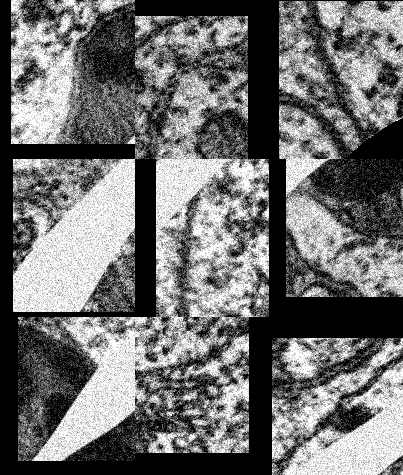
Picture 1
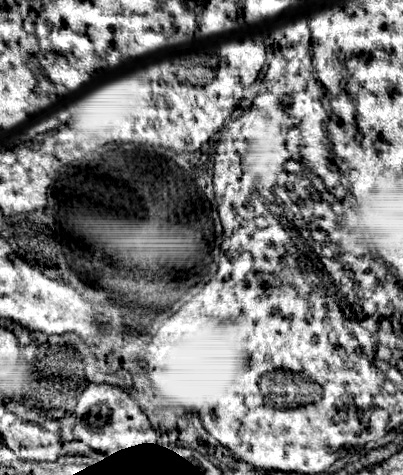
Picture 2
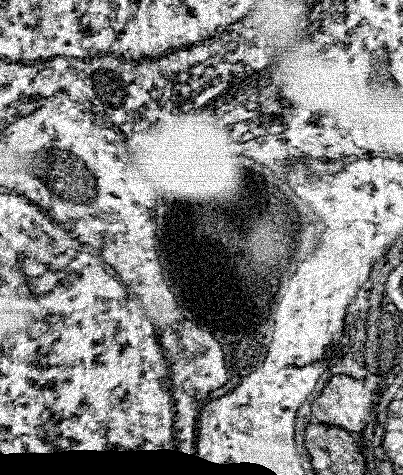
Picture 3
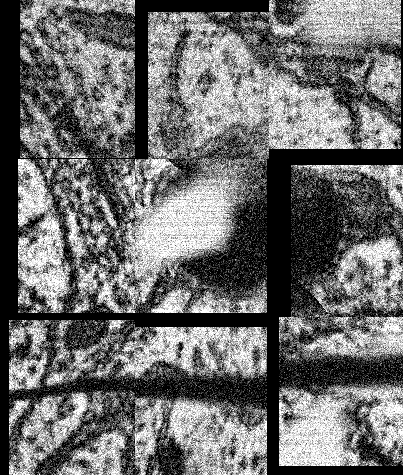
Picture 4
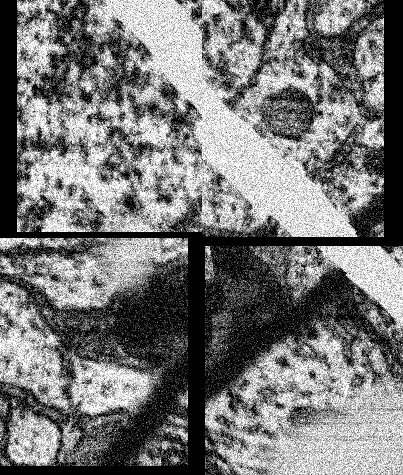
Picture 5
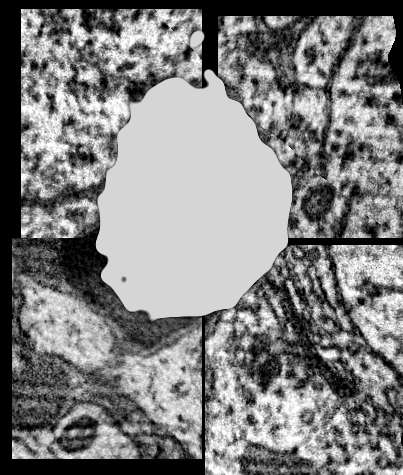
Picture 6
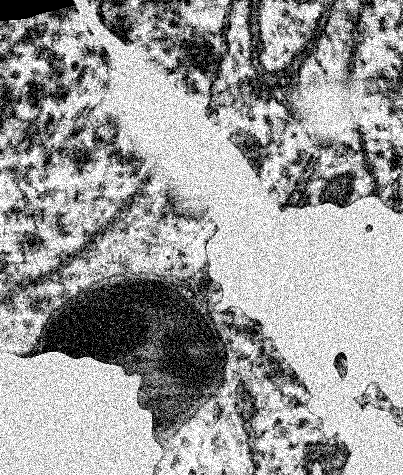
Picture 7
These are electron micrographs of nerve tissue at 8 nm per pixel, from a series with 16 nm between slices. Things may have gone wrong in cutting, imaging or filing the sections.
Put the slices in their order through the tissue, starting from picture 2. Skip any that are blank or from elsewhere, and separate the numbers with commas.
2, 1, 5, 7, 6, 4, 3

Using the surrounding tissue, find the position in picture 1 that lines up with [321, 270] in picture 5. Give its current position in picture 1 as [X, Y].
[219, 432]

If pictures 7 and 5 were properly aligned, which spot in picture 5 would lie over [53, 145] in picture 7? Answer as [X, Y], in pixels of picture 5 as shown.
[143, 100]

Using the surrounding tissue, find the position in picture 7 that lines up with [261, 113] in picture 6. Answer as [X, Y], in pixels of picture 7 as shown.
[283, 145]

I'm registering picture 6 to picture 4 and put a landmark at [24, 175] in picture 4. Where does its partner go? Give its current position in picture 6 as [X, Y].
[383, 339]

